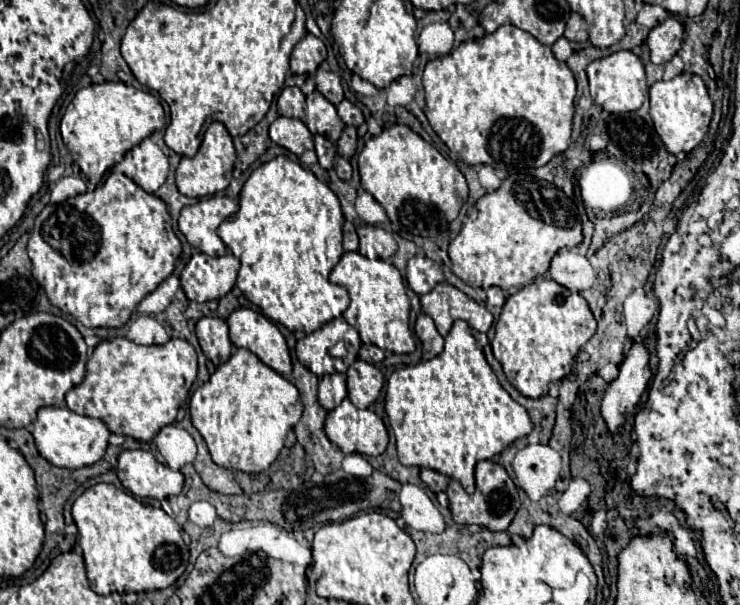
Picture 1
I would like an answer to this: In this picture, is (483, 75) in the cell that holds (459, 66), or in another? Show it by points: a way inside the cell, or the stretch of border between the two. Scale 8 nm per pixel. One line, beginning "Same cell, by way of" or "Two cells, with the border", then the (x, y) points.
Same cell, by way of (481, 66)

